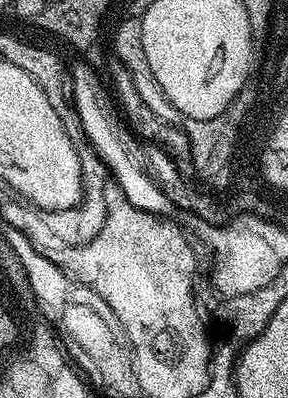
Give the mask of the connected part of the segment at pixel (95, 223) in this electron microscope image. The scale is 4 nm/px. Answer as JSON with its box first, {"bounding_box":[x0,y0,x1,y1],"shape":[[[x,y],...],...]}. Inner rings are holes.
{"bounding_box":[19,148,111,254],"shape":[[[92,148],[90,158],[80,155],[78,161],[81,164],[83,198],[77,207],[71,207],[69,210],[45,211],[28,201],[23,203],[27,220],[25,224],[21,224],[19,230],[26,234],[32,246],[39,252],[54,254],[63,249],[88,244],[99,234],[106,220],[105,188],[111,178],[107,164],[100,158],[95,148]]]}

